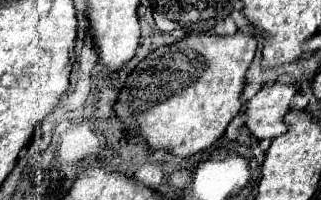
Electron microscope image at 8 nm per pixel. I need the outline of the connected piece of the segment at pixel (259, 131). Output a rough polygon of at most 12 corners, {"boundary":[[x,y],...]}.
{"boundary":[[266,84],[246,104],[256,140],[286,132],[284,114],[294,84]]}

